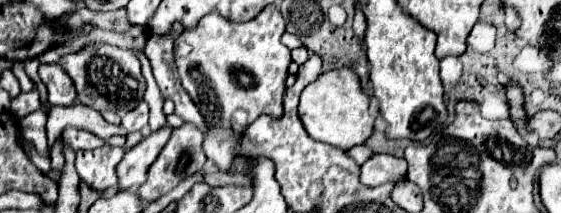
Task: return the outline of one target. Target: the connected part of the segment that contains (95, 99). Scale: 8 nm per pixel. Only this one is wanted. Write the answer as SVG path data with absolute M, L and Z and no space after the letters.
M89 45L75 55L65 55L61 59L61 67L77 85L77 101L87 103L95 111L115 111L117 115L125 115L143 99L145 79L141 75L137 55L129 49L117 49L111 45Z

